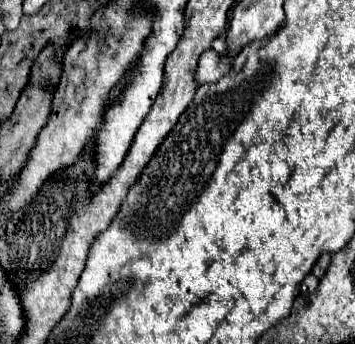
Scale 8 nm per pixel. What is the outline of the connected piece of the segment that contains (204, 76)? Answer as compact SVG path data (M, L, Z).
M207 50L201 54L199 58L199 66L195 70L195 82L197 84L207 84L207 82L215 82L219 78L223 78L223 74L227 74L227 70L231 68L231 60L223 54L215 54L215 50Z

